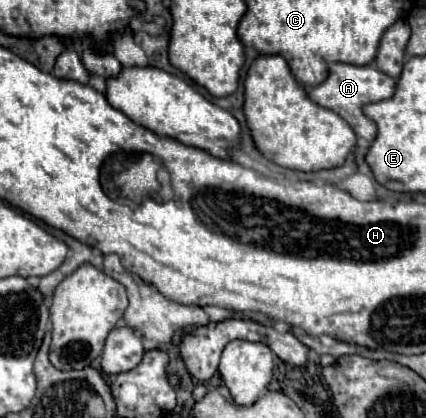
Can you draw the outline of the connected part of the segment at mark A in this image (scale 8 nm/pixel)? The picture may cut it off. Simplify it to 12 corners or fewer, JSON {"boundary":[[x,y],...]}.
{"boundary":[[333,63],[307,97],[373,141],[363,105],[389,99],[395,79],[373,65]]}

